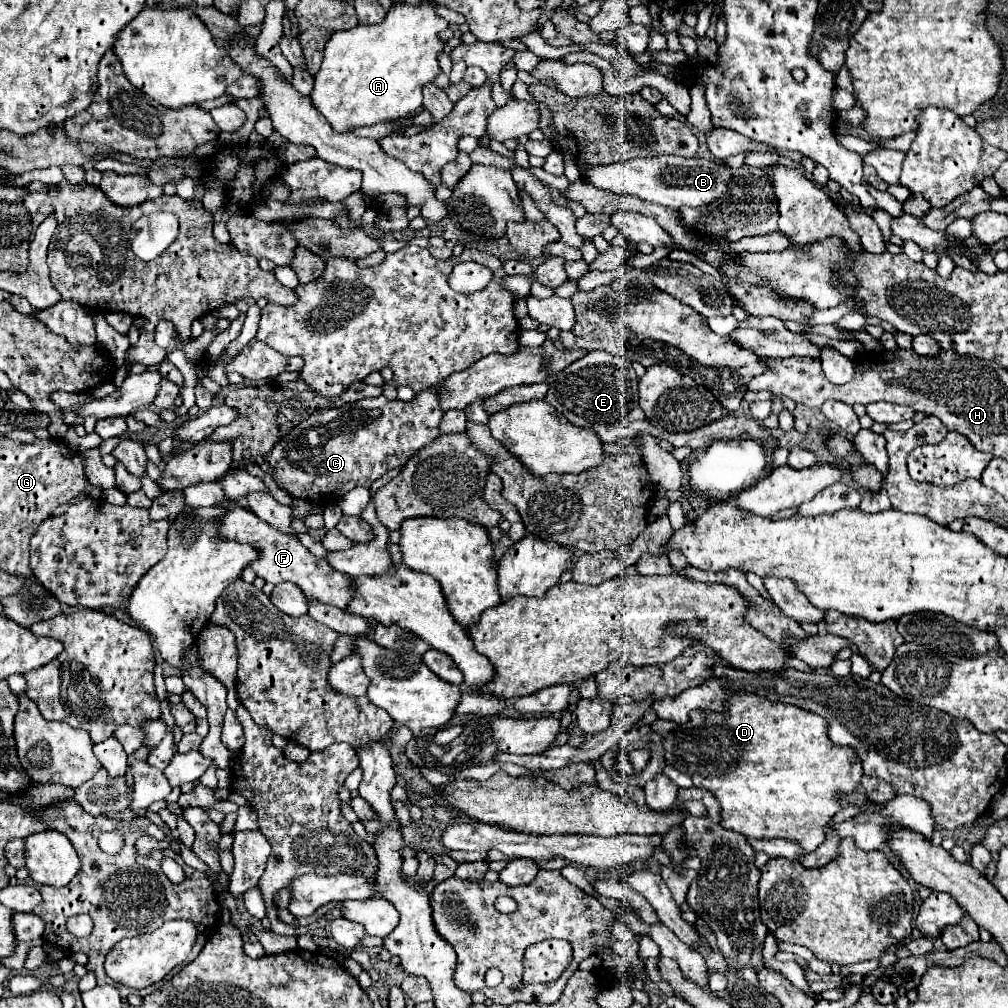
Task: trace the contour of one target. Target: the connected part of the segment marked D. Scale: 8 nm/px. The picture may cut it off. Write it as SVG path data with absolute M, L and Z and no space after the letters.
M746 693L746 695L734 695L730 697L728 701L728 709L724 711L694 711L694 717L690 717L688 723L684 725L678 725L676 731L672 731L668 737L664 737L664 749L666 749L666 761L668 763L676 763L682 773L688 773L694 781L694 787L700 787L700 789L708 789L714 793L714 797L720 801L720 807L722 807L722 825L726 829L732 829L736 833L742 833L746 837L754 837L754 839L772 839L772 837L780 837L780 839L790 839L790 841L798 841L806 851L816 851L818 845L824 841L826 837L826 827L828 823L832 821L832 817L840 811L842 807L842 799L840 795L842 793L854 793L854 789L858 789L860 785L860 779L864 775L862 771L862 761L858 757L858 753L850 747L840 747L840 745L834 745L832 739L828 737L828 723L806 711L806 709L800 709L796 705L790 705L790 703L780 703L780 701L770 701L766 697L758 697L754 693Z

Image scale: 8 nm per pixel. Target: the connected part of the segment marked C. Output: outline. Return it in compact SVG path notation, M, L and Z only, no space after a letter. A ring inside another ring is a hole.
M426 389L418 393L412 401L400 401L400 399L386 399L384 395L374 399L360 399L356 403L346 403L342 407L332 409L316 409L316 413L310 415L310 419L302 421L298 427L294 427L278 445L274 445L270 453L268 465L276 471L278 485L296 499L308 499L318 505L336 503L342 495L346 495L350 489L364 485L370 487L376 479L386 475L392 469L404 467L404 463L424 445L434 441L440 435L440 419L444 411L440 407L440 391L438 389Z

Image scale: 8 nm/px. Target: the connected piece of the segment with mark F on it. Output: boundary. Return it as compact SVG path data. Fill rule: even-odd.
M220 503L220 507L228 509L228 513L220 525L220 535L242 541L242 543L250 543L262 553L262 557L258 561L250 563L250 567L254 569L254 573L258 577L262 577L266 583L272 583L272 585L290 581L290 583L298 585L310 601L328 603L338 609L346 609L350 605L350 601L356 595L356 583L352 577L330 567L330 563L326 559L316 559L296 537L286 537L284 533L270 529L270 525L266 525L262 519L258 519L252 511L240 509L232 503Z

